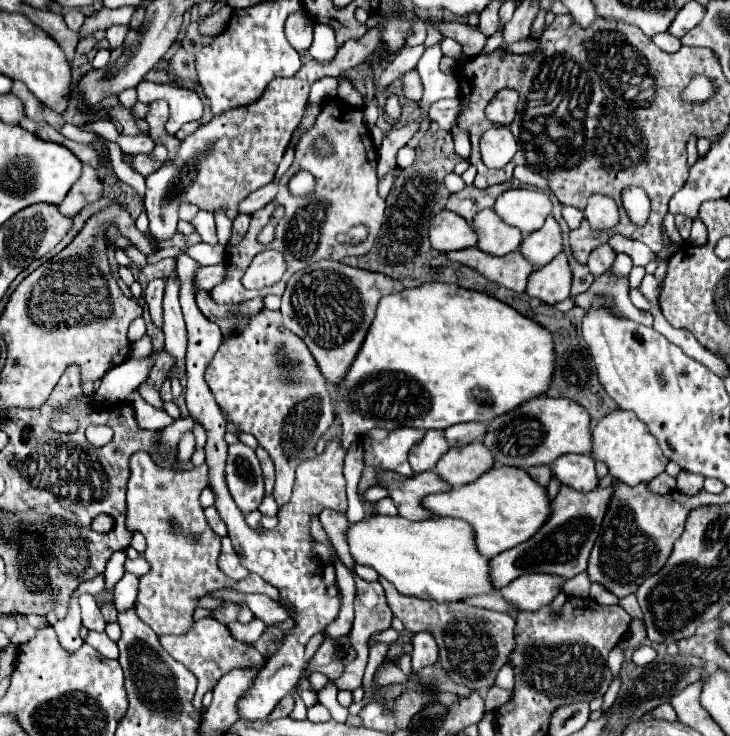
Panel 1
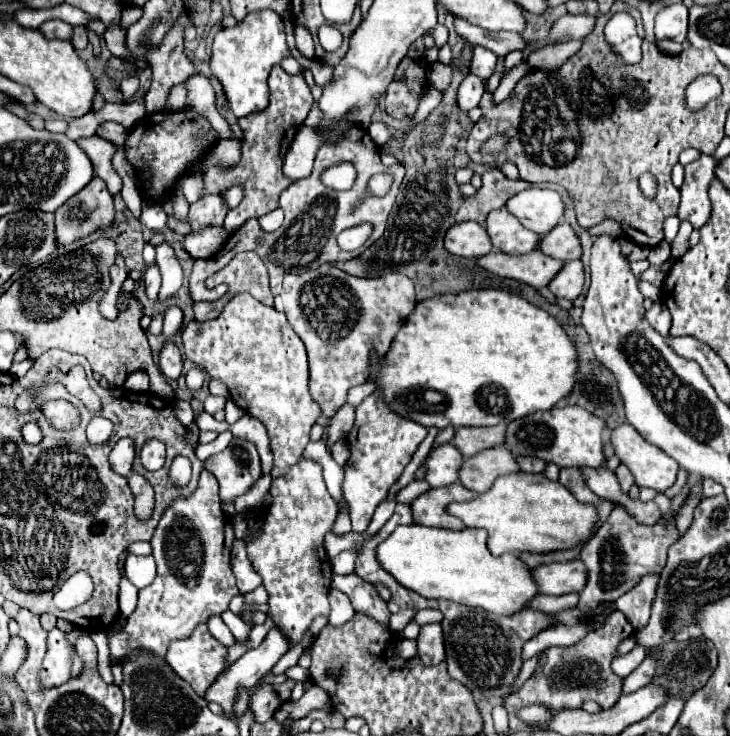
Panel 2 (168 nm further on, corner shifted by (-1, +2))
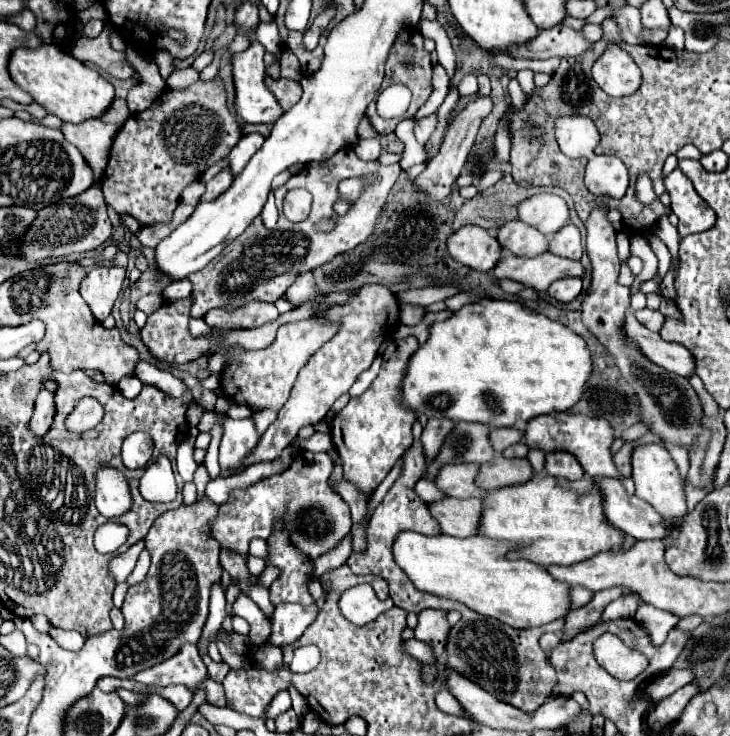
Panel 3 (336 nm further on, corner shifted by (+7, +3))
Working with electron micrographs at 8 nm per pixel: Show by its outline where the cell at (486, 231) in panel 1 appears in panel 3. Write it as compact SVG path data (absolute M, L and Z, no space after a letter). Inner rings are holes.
M508 221L496 231L496 239L504 249L518 257L536 257L548 249L548 239L522 221Z

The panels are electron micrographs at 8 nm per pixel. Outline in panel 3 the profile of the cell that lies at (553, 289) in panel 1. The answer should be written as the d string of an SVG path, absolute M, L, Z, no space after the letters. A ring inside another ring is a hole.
M564 277L560 281L554 281L548 287L548 295L554 297L560 303L570 303L574 301L582 291L582 281L580 277Z

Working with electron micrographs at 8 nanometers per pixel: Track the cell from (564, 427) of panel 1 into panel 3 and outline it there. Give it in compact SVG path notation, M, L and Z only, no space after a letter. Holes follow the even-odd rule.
M556 413L556 415L534 417L528 421L526 431L524 431L524 443L530 449L540 449L544 453L552 453L552 451L572 453L578 459L578 463L582 465L584 473L588 473L590 477L618 477L626 485L628 495L632 495L634 493L632 479L620 477L612 463L612 453L610 453L612 439L614 439L614 431L608 425L608 421L598 419L598 417L574 415L574 413Z

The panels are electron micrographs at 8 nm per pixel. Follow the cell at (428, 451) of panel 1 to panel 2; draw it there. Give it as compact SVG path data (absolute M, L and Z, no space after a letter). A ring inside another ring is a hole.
M444 444L430 452L432 456L426 460L426 482L434 486L450 486L460 482L460 466L464 462L464 456L456 446Z

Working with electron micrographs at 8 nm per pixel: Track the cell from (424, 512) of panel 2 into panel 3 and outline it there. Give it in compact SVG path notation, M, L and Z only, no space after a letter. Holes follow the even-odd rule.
M444 497L440 501L428 503L430 515L440 523L440 531L454 537L476 535L480 509L482 501L478 497L468 497L468 499Z

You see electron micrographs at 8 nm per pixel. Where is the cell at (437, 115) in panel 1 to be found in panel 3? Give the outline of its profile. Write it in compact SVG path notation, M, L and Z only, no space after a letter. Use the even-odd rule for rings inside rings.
M468 75L468 77L464 77L464 79L460 81L460 85L458 85L458 91L460 91L460 95L472 95L472 93L476 93L476 91L478 91L476 75Z

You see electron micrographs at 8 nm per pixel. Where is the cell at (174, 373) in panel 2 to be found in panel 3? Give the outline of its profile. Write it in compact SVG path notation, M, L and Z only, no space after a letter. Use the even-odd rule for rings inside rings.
M190 297L164 303L156 313L148 315L146 327L140 331L142 341L152 357L166 363L188 363L200 353L200 341L188 341L188 317Z

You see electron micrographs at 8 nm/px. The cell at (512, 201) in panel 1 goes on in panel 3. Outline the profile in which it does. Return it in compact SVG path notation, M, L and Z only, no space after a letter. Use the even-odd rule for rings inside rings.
M552 193L532 195L518 205L518 219L536 227L546 237L552 237L560 227L568 223L566 201Z

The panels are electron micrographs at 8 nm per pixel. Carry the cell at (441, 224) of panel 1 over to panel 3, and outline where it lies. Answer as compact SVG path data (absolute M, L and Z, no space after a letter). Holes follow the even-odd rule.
M464 225L448 237L448 255L478 271L490 271L500 259L500 249L496 237L476 225Z

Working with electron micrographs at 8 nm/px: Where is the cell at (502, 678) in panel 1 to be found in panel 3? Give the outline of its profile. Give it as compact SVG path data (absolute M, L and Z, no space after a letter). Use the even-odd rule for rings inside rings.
M622 595L622 597L618 597L616 601L612 601L612 603L606 605L606 609L604 609L604 613L602 613L598 625L604 623L604 621L608 621L608 619L614 619L614 617L634 617L638 605L640 605L640 601L638 601L636 597L632 597L632 595Z

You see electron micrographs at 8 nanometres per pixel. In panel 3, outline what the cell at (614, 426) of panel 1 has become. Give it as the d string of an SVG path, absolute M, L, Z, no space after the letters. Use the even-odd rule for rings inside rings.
M656 443L636 445L636 449L632 451L632 479L636 483L636 495L648 501L662 517L676 521L686 513L684 487L682 487L676 463L672 461L670 453L662 445L656 445Z

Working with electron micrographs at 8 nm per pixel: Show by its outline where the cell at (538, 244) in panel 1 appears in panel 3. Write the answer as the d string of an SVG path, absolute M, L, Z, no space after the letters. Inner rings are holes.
M566 223L550 241L548 241L548 251L558 255L558 257L568 257L568 259L580 259L582 257L582 243L580 243L580 231L576 225Z

